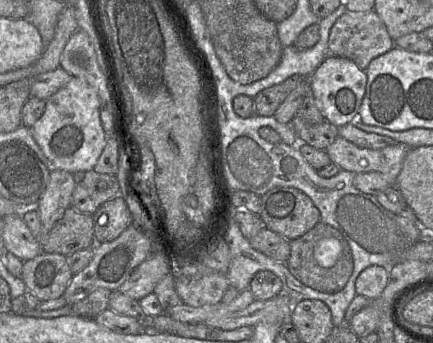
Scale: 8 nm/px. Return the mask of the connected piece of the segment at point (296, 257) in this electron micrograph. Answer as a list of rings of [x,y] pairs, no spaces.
[[[319,222],[304,235],[289,241],[290,256],[286,266],[291,274],[304,286],[310,289],[323,289],[325,291],[335,292],[341,288],[340,295],[334,300],[346,302],[350,305],[356,294],[356,289],[352,288],[352,277],[350,284],[348,282],[343,288],[342,273],[347,273],[348,269],[348,242],[342,234],[334,227]]]

